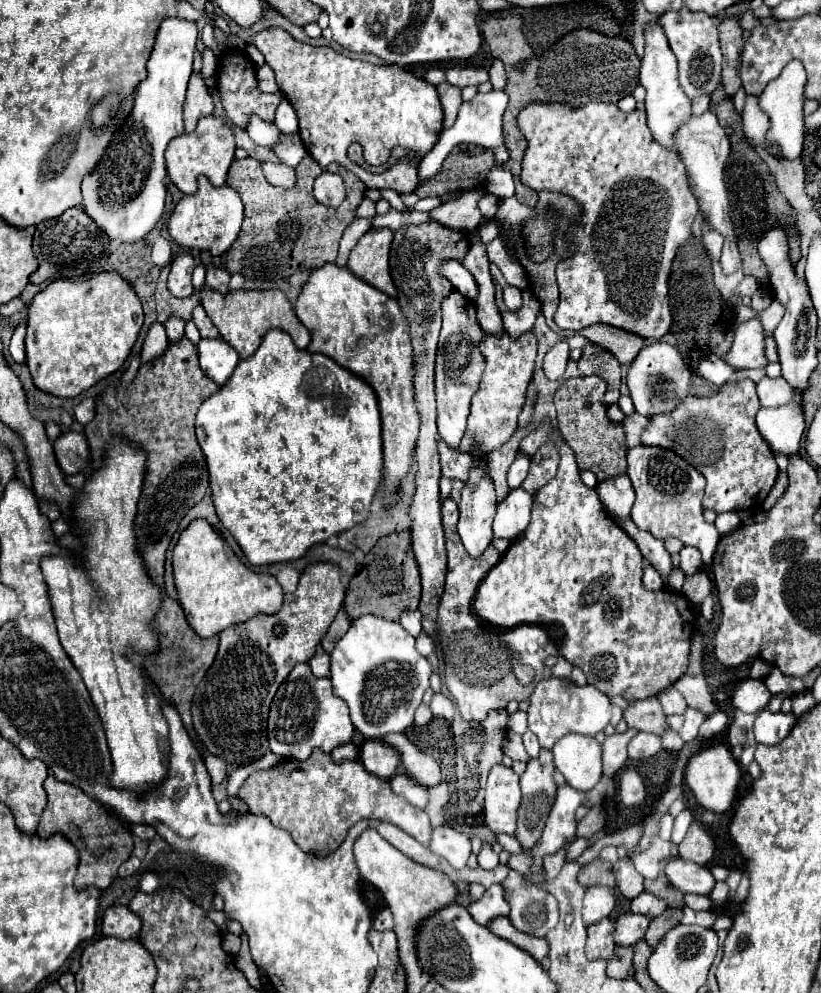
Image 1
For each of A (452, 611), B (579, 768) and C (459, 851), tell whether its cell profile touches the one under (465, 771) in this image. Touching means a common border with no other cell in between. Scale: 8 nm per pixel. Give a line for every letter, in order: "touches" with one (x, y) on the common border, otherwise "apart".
A: touches (478, 720)
B: apart
C: apart

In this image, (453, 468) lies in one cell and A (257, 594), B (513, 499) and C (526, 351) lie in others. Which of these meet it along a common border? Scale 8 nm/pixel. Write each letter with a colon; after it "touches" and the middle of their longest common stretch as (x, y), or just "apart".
A: apart
B: apart
C: touches (462, 453)

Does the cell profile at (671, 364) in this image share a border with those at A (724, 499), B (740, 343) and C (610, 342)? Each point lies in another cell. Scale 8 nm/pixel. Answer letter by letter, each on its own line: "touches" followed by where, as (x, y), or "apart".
A: touches (672, 412)
B: apart
C: touches (636, 354)

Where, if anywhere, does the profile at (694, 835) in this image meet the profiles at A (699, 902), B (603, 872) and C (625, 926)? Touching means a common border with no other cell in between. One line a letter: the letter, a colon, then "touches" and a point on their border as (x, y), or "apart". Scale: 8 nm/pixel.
A: apart
B: apart
C: apart

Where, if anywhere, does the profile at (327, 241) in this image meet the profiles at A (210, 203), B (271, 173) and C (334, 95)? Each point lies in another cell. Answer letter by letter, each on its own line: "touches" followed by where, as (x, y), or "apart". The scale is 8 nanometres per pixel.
A: touches (242, 218)
B: touches (277, 185)
C: touches (357, 177)

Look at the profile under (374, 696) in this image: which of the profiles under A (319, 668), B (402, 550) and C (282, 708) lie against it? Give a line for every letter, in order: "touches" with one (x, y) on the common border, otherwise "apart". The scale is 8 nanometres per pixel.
A: touches (330, 665)
B: touches (375, 616)
C: touches (344, 701)

